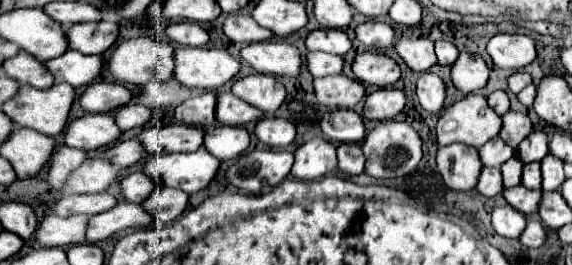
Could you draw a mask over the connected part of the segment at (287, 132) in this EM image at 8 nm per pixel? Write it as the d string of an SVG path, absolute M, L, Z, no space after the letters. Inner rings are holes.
M265 117L257 123L255 135L261 143L269 147L287 147L293 143L297 129L291 121L281 119L281 117Z

